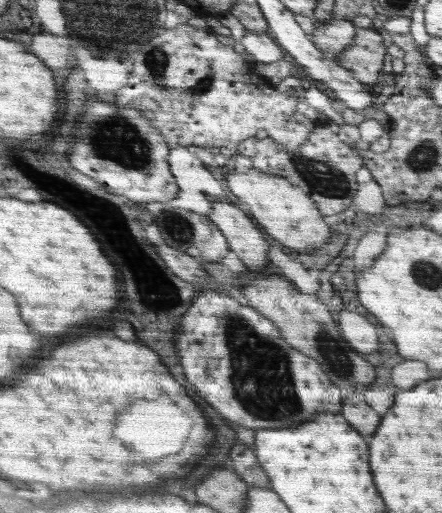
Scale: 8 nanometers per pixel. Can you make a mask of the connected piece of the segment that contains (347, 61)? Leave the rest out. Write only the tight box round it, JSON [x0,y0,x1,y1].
[336,28,386,88]

